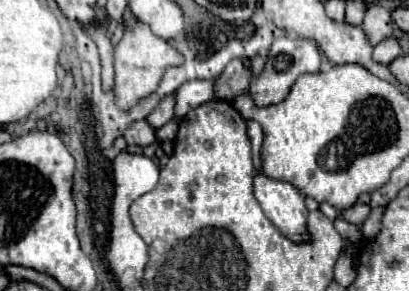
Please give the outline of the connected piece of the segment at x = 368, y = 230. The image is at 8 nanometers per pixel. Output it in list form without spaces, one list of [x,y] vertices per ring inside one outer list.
[[[373,208],[371,210],[371,216],[361,226],[361,234],[363,234],[365,240],[373,240],[379,234],[379,230],[381,230],[381,216],[383,216],[383,208]]]

